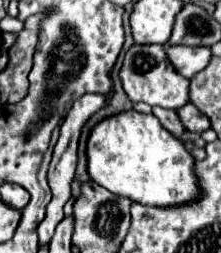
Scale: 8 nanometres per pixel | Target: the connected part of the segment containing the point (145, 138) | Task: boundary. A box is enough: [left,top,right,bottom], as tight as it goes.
[87,110,201,208]

